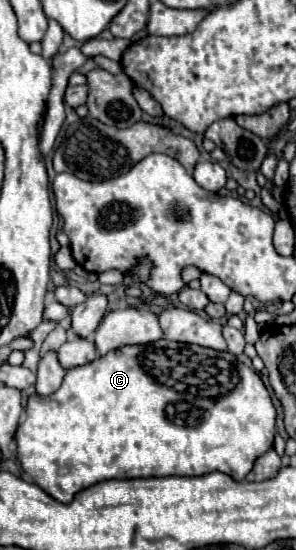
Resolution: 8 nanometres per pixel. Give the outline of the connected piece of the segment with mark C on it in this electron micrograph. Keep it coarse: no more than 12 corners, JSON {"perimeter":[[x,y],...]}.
{"perimeter":[[130,345],[32,395],[16,447],[60,503],[236,481],[274,445],[254,367]]}

